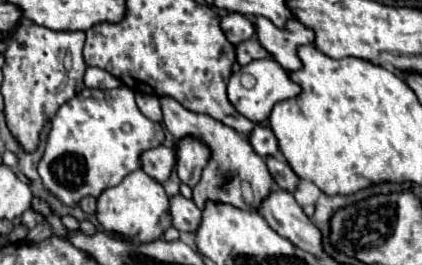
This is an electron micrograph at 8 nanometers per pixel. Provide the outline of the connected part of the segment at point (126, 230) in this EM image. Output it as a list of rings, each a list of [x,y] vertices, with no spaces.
[[[134,170],[122,178],[118,186],[106,188],[96,200],[96,220],[106,232],[120,234],[122,238],[134,242],[152,242],[172,226],[168,194],[162,184],[144,174],[144,170]]]

